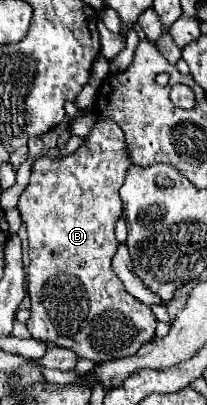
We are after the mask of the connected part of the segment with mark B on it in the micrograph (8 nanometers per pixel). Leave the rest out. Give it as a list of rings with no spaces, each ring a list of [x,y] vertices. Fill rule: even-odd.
[[[98,119],[94,123],[92,131],[84,137],[82,147],[76,153],[72,153],[72,155],[68,155],[64,159],[54,159],[54,157],[48,157],[48,155],[36,159],[34,165],[32,165],[30,183],[26,185],[26,189],[22,191],[20,201],[18,201],[18,209],[22,213],[22,219],[28,225],[28,241],[30,241],[30,251],[28,251],[28,257],[30,257],[30,265],[28,265],[28,293],[30,293],[32,309],[30,309],[30,319],[28,319],[28,331],[32,335],[32,339],[36,339],[36,341],[44,341],[44,343],[52,343],[52,345],[58,345],[58,347],[64,347],[64,349],[72,349],[72,351],[76,351],[76,355],[80,359],[88,359],[92,363],[104,363],[104,361],[128,357],[128,355],[136,353],[140,349],[140,345],[152,341],[154,339],[154,329],[156,329],[156,317],[154,317],[150,307],[146,307],[144,303],[134,299],[124,289],[122,281],[116,277],[116,273],[112,271],[112,265],[110,265],[112,263],[112,255],[116,253],[116,247],[118,247],[118,241],[114,237],[114,223],[122,215],[122,201],[120,201],[118,189],[122,187],[126,171],[132,165],[132,161],[128,161],[128,149],[124,147],[124,131],[114,121]]]

